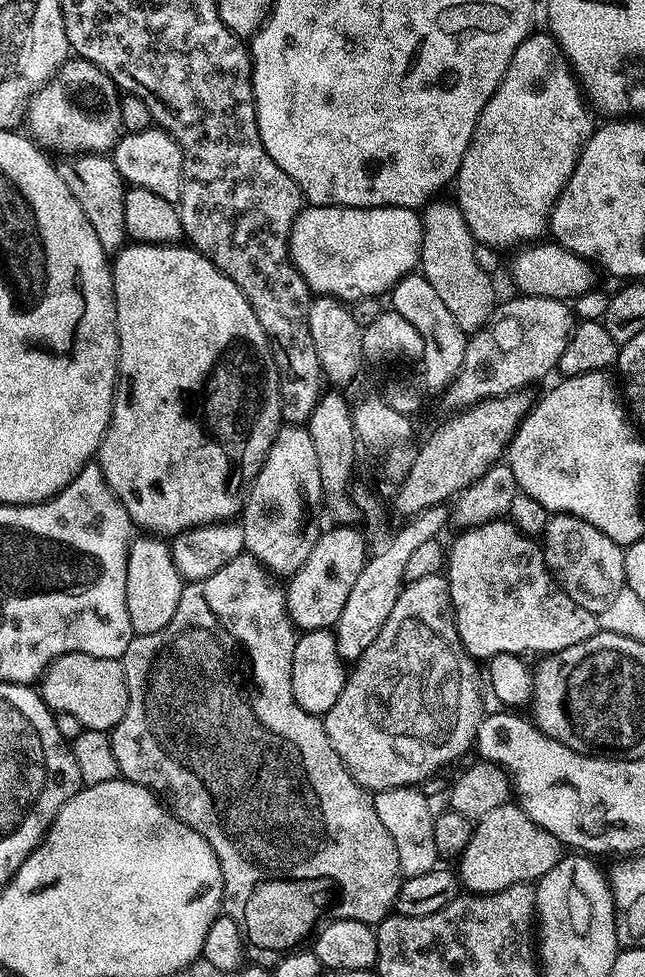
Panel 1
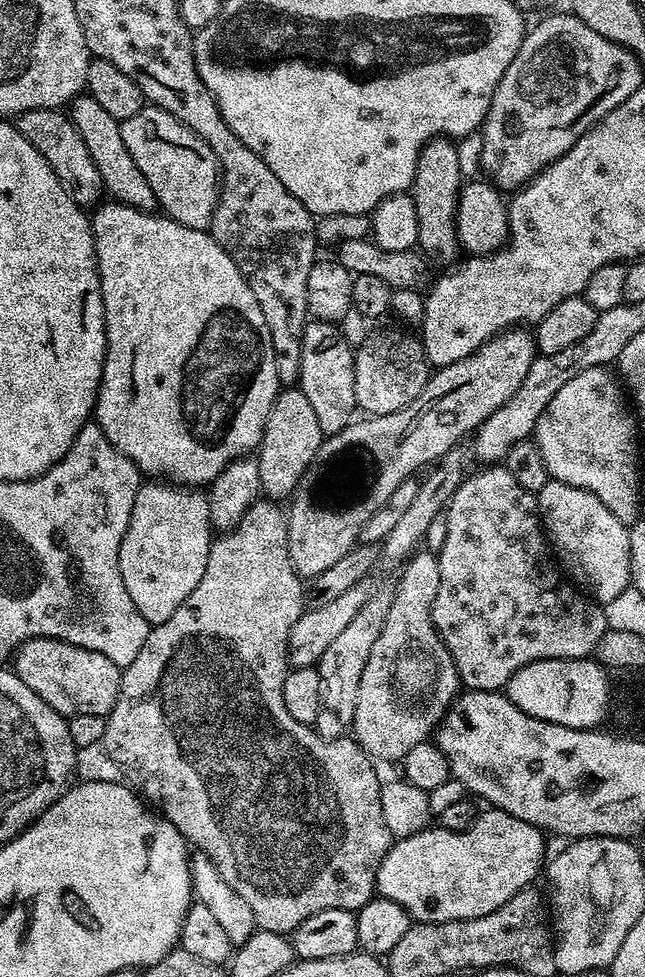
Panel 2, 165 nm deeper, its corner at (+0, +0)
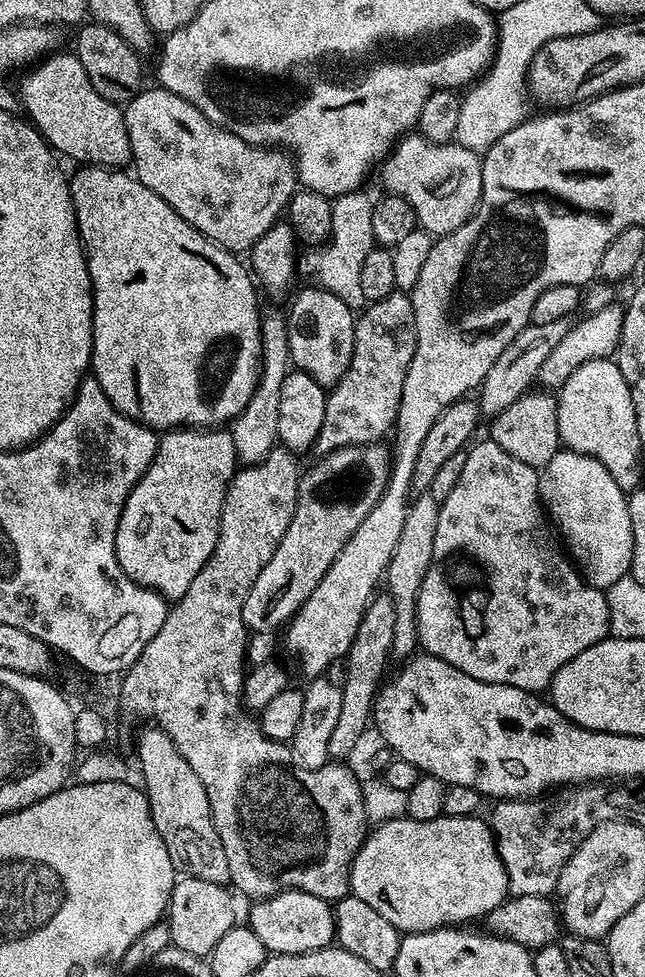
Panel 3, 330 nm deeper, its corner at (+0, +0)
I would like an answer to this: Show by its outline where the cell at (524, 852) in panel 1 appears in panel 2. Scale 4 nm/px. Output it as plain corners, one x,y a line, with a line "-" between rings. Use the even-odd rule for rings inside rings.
499,810
484,811
481,811
479,815
477,815
476,821
468,827
465,832
455,832
454,830
446,830
439,826
429,826
423,828
418,834
399,837
399,839
393,843
391,850
386,854
386,858
382,858
382,862
376,871
377,893
386,897
390,902
398,902
398,906
402,906
402,910
406,910
413,921
421,924
454,922
455,920
465,920
466,918
482,918
486,914
498,910
498,906
510,902
510,898
514,898
514,894
518,894
521,890
529,887
529,885
533,883
532,879
534,879
539,872
541,875
542,869
546,864
546,856
544,860
544,840
546,840
546,836
540,829
530,826
530,822
522,822
522,818
514,818
514,814
506,814

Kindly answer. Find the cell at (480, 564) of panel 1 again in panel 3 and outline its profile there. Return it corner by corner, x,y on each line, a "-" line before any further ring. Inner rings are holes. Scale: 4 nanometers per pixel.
484,438
481,444
475,444
473,443
467,449
468,457
458,474
458,482
454,482
454,490
450,490
450,494
446,494
446,498
440,501
438,530
434,530
434,554
430,558
430,566
422,578
416,598
418,644
427,655
437,656
450,662
450,666
462,670
462,674
470,674
470,678
478,678
482,682
514,686
523,692
540,694
543,693
543,688
545,691
551,687
554,674
558,670
562,670
562,666
566,666
566,662
570,662
570,658
578,658
578,654
582,654
582,650
590,650
590,646
609,639
608,597
601,589
590,586
584,580
575,563
569,559
565,549
558,543
557,537
546,519
545,509
542,507
540,472
526,466
526,462
518,462
518,458
506,454
506,450
502,450
502,446
498,446
491,438

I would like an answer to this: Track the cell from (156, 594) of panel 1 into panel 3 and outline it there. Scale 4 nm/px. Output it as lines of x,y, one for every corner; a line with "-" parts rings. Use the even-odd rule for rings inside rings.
181,426
165,431
159,437
150,466
126,498
114,538
118,566
122,566
122,570
131,580
147,588
153,588
169,602
180,600
182,594
190,590
190,582
198,578
198,570
202,570
218,542
222,502
237,467
234,438
231,431
223,427

